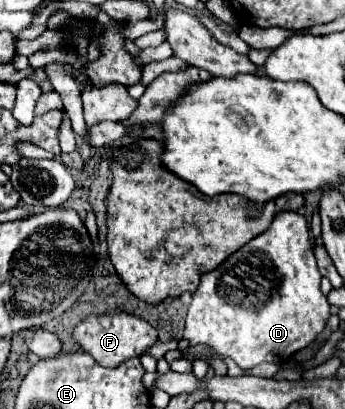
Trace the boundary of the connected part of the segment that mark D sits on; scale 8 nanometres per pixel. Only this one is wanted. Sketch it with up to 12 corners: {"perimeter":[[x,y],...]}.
{"perimeter":[[301,213],[203,273],[185,339],[249,371],[325,329]]}

